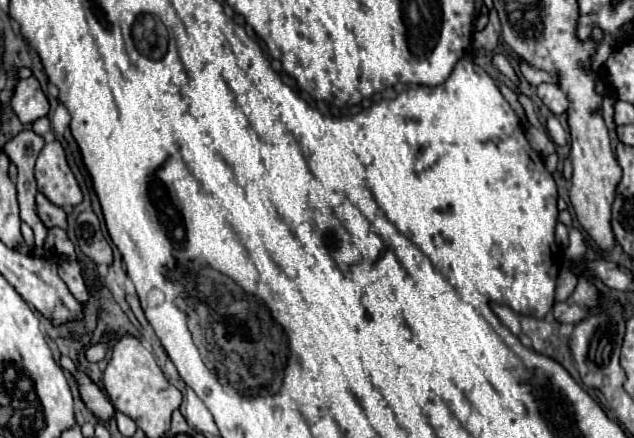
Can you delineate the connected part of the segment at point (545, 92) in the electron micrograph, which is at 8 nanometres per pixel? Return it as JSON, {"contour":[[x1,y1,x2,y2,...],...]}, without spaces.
{"contour":[[540,83,536,87,536,95,542,99,542,103,554,113,554,115,562,115,568,111,570,101,566,97,566,93,560,89,560,85,556,83]]}

